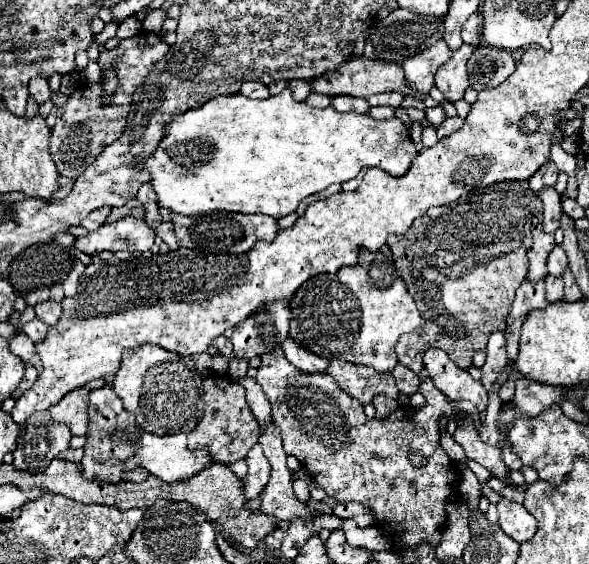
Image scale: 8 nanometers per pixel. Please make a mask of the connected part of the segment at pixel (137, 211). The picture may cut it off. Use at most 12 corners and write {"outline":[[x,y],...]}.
{"outline":[[137,199],[113,207],[103,225],[133,215],[143,219],[143,205]]}

